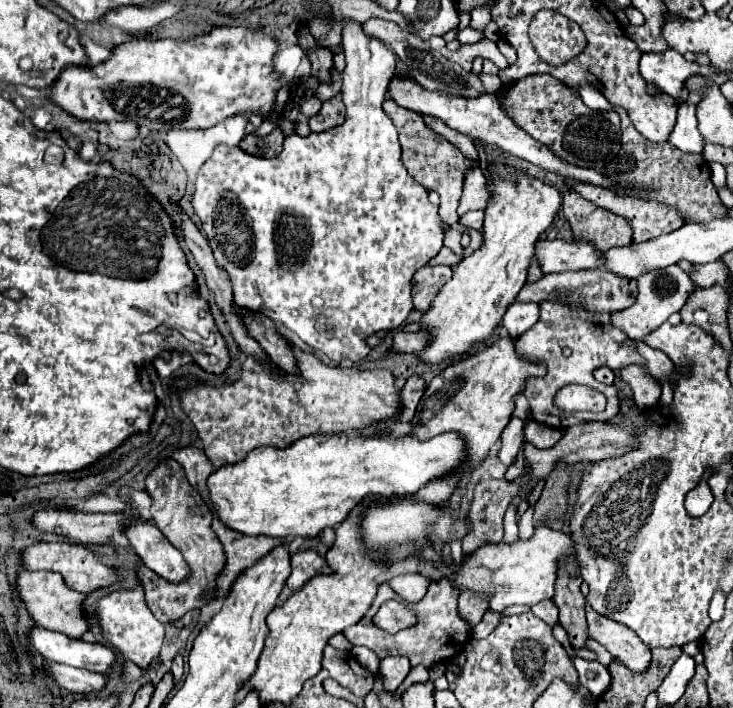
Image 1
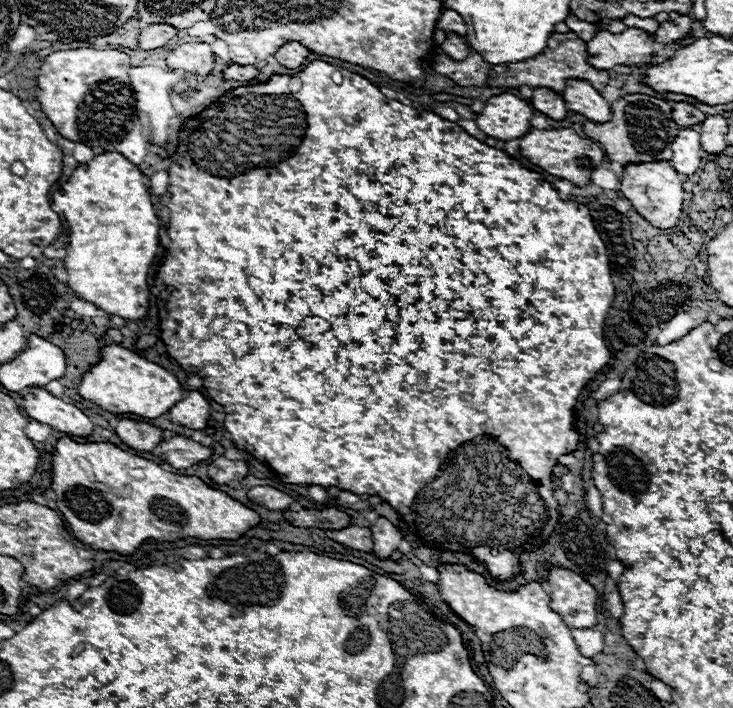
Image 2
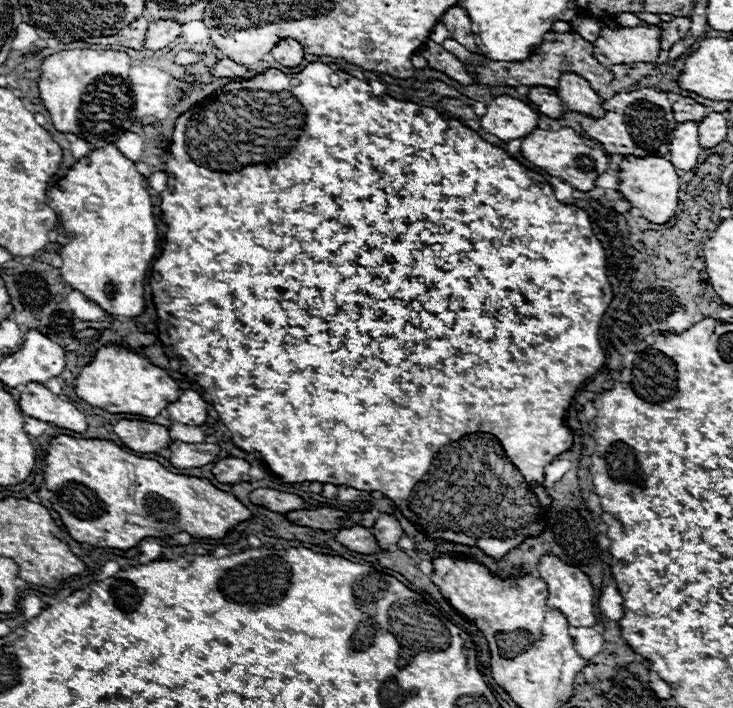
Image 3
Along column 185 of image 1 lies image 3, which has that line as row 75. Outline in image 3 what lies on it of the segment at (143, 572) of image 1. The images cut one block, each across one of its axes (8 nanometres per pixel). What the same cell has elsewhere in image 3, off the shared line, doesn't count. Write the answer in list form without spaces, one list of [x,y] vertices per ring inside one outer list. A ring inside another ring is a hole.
[[[570,30],[570,32],[546,32],[542,38],[542,44],[524,60],[518,62],[492,62],[480,54],[474,54],[470,50],[466,50],[462,44],[458,44],[456,40],[448,38],[442,42],[444,48],[448,48],[448,52],[452,52],[466,68],[468,72],[474,74],[476,84],[484,84],[484,86],[532,86],[532,84],[544,84],[550,88],[558,86],[558,78],[562,72],[576,72],[578,76],[584,76],[592,88],[600,88],[608,82],[614,80],[614,72],[610,66],[602,66],[596,58],[594,58],[594,42],[584,40],[578,32]]]

